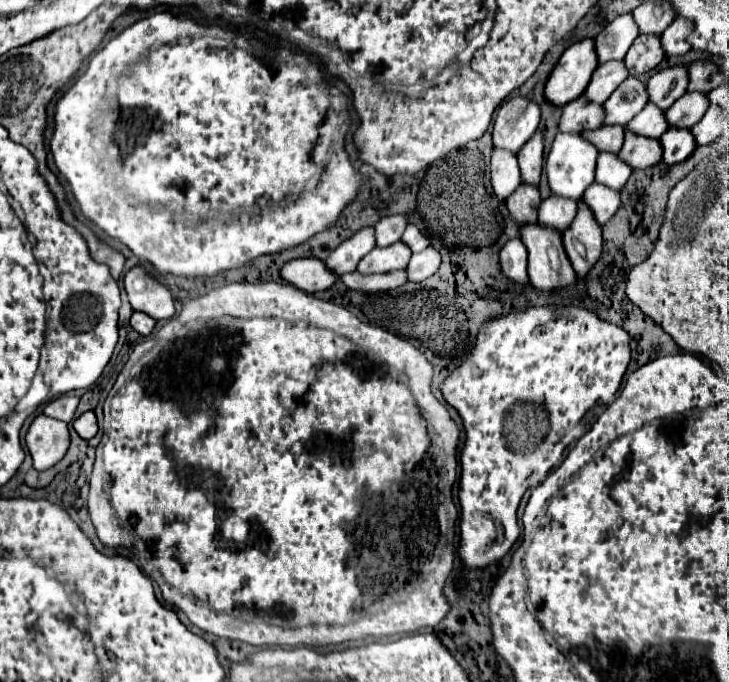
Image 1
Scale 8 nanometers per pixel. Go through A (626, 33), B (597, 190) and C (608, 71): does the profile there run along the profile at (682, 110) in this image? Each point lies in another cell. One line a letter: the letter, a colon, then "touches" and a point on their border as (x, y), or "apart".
A: apart
B: apart
C: apart

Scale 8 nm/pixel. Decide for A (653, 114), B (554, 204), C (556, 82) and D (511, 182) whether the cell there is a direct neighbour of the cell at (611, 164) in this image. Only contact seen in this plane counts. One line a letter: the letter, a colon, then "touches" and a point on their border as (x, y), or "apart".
A: apart
B: apart
C: apart
D: apart

